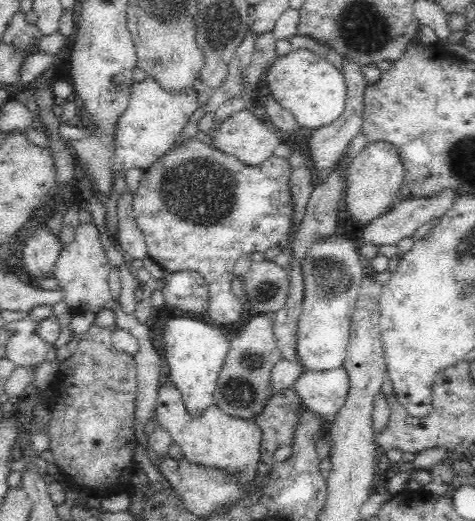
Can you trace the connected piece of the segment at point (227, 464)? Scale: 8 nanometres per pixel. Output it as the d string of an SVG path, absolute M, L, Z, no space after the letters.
M165 377L161 380L156 400L156 419L159 426L172 436L173 443L181 447L183 457L189 463L238 474L243 486L251 478L255 478L258 472L257 464L260 461L262 435L254 420L227 415L215 404L211 404L201 417L195 418L189 415L179 389Z

